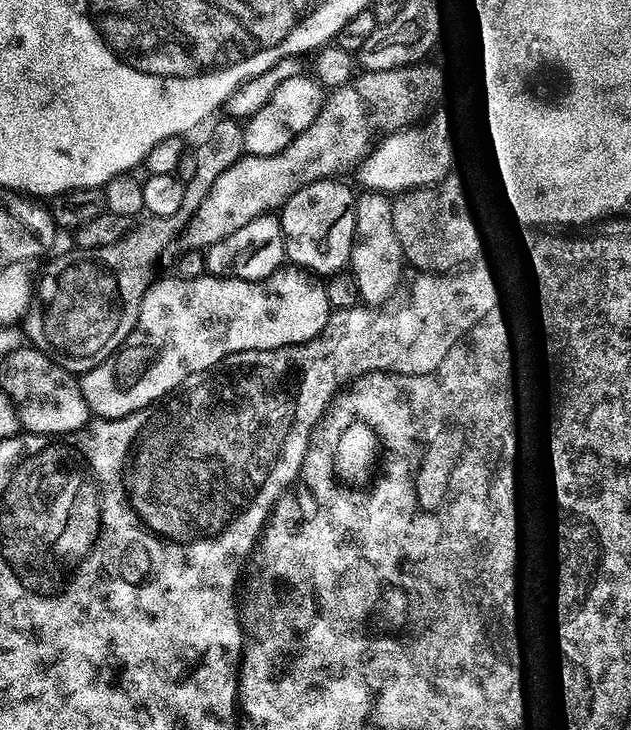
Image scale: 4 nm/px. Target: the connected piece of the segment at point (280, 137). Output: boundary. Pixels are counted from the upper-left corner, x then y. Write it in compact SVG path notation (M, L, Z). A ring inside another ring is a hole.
M301 74L286 78L286 82L282 82L282 86L274 90L274 94L270 94L270 102L266 102L266 106L262 106L262 110L258 110L258 114L254 114L243 125L242 144L247 155L278 154L278 150L290 146L290 142L298 138L298 134L302 134L302 130L306 130L310 122L314 122L326 95L325 89L317 81L316 84L308 74Z

